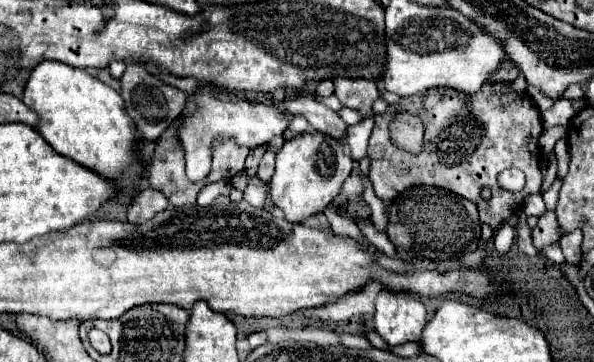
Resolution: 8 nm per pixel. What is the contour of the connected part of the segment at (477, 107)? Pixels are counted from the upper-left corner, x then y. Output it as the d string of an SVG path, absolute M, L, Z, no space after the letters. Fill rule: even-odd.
M504 63L498 69L498 73L484 83L482 91L470 95L472 101L468 115L456 115L456 99L462 99L464 93L458 93L454 89L428 89L414 97L406 97L400 105L390 105L388 113L376 115L374 117L376 125L372 129L368 145L368 155L372 159L370 181L374 185L376 195L382 201L392 203L392 199L396 199L396 195L404 191L404 187L406 189L412 185L442 187L476 203L480 211L480 223L498 229L510 215L514 215L522 207L528 195L540 193L542 189L542 175L538 167L540 161L538 137L542 133L540 109L532 103L528 93L516 93L516 91L494 93L490 87L496 79L514 81L516 77L518 69L512 63ZM398 111L408 111L420 117L424 123L426 145L416 155L396 147L390 141L390 121ZM428 143L448 143L448 145L428 145ZM508 167L516 167L526 175L526 185L520 193L504 191L496 183L496 175ZM486 185L492 189L490 201L480 196L482 187Z

